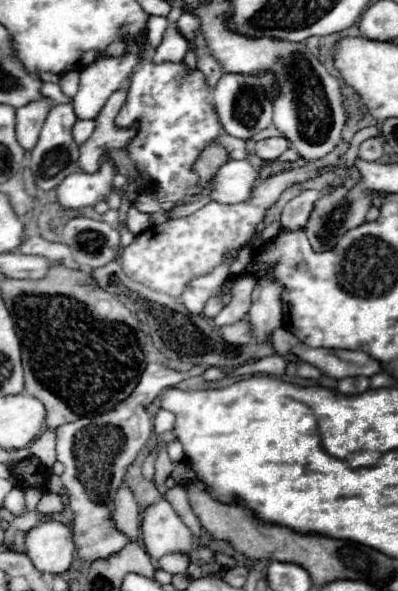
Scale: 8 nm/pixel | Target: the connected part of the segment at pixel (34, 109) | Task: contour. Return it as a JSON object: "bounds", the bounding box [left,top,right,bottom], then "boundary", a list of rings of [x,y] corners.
{"bounds":[16,98,52,150],"boundary":[[[44,98],[40,102],[30,102],[16,110],[16,138],[22,148],[26,150],[34,148],[50,108],[52,108],[52,100]]]}

